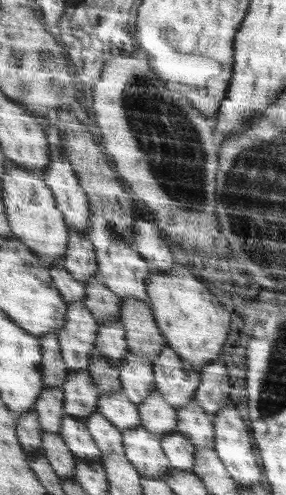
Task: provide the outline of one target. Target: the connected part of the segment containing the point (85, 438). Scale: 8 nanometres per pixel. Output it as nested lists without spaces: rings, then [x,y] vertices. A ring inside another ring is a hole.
[[[72,415],[64,416],[61,435],[67,445],[80,459],[85,461],[102,461],[104,452],[100,448],[86,421]]]

